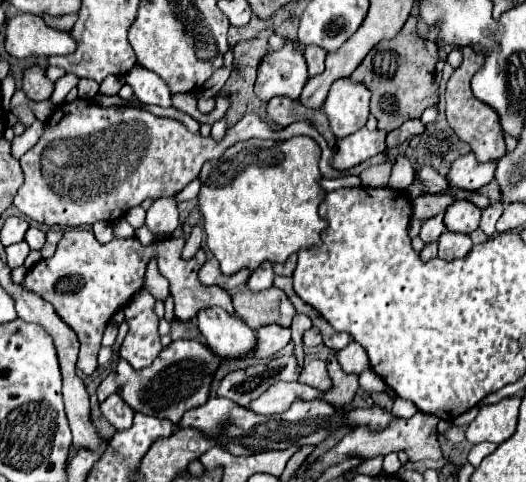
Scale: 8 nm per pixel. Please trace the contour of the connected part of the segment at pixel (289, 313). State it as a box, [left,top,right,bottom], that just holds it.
[231,287,295,329]

